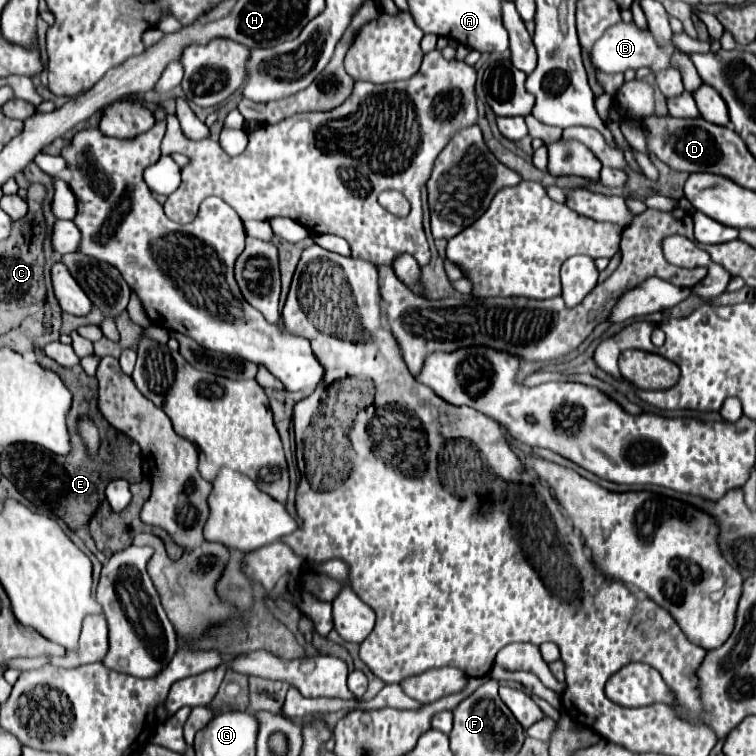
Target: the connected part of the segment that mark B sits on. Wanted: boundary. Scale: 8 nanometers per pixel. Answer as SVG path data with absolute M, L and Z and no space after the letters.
M633 21L629 23L617 23L605 31L605 35L593 45L591 49L591 63L595 69L605 73L625 73L627 69L641 69L649 67L653 73L665 71L665 67L673 67L671 59L675 55L677 47L671 43L659 45L651 33L651 29L639 29Z

